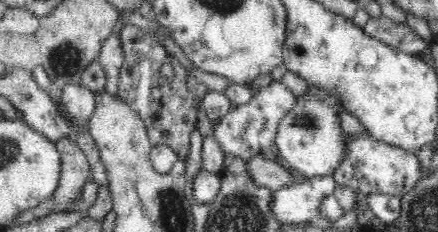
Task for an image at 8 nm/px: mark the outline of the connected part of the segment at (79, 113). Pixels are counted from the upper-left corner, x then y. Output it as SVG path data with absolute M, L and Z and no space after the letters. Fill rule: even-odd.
M78 84L60 86L60 101L66 110L80 122L87 123L96 107L96 96L89 88Z

